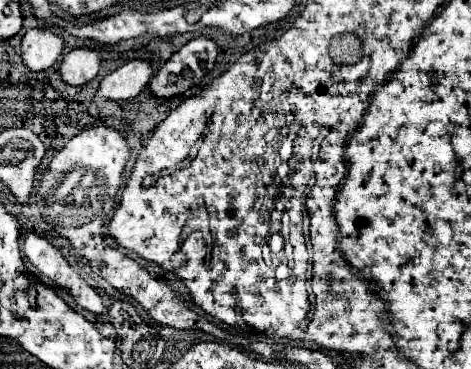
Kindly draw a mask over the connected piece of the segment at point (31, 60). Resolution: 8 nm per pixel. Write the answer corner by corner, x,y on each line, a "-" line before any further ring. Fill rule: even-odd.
28,29
22,39
22,59
28,69
44,71
62,55
64,39
52,29

